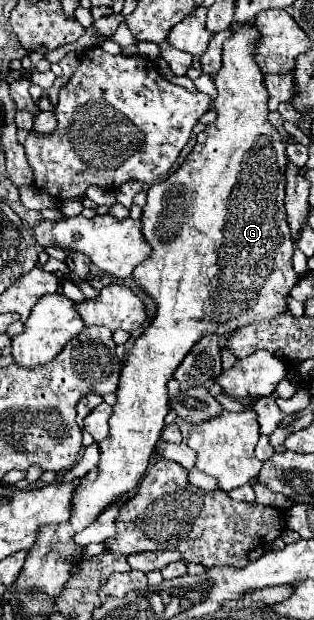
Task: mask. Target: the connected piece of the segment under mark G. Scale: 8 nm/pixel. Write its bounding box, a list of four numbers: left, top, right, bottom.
[16,21,298,601]

